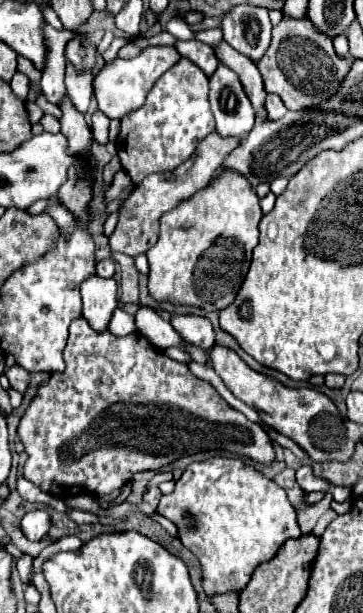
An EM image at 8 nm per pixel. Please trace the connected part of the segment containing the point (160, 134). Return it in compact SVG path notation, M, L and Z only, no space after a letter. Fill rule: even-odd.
M181 57L169 71L165 71L149 91L145 105L121 119L117 137L117 155L123 171L139 185L151 173L175 171L197 149L197 145L215 131L215 121L209 105L209 79L189 59Z

